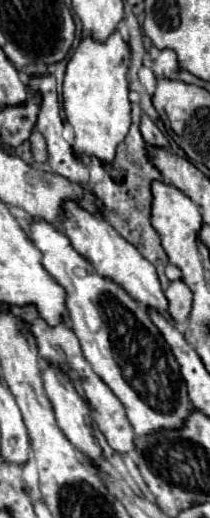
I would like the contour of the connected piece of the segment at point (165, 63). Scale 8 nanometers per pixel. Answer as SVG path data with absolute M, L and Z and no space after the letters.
M150 48L146 58L144 58L144 66L150 68L156 78L168 78L168 80L176 80L178 78L178 60L176 60L176 52L174 50L158 50L158 48Z

